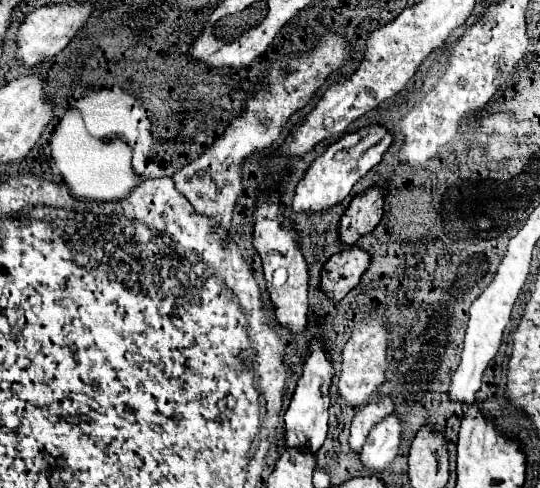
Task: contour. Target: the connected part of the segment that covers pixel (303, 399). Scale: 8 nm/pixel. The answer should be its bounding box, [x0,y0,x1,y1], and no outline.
[285,338,333,454]

